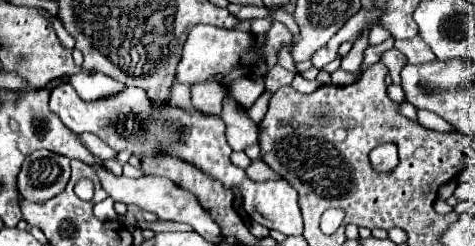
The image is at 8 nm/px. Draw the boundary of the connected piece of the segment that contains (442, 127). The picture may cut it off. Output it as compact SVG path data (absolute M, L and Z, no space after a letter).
M419 111L419 123L429 129L429 131L437 131L437 133L451 133L455 131L447 121L439 119L437 115L431 115L429 111Z

